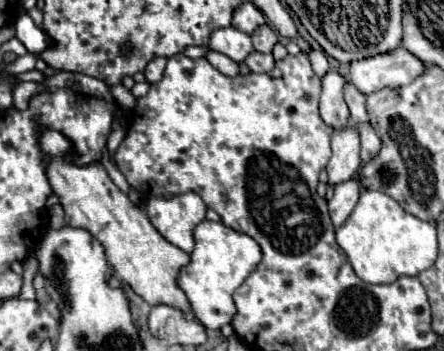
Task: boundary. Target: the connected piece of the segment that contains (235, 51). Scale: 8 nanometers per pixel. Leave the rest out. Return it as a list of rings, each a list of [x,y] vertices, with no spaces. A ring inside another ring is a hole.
[[[226,27],[226,29],[218,29],[212,33],[208,47],[212,51],[218,51],[226,57],[230,57],[236,63],[242,63],[252,51],[252,39],[250,35],[234,29],[234,27]]]

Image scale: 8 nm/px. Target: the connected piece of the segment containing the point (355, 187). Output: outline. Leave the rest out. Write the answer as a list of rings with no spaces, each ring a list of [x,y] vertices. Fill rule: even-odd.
[[[354,179],[334,187],[334,197],[328,201],[328,209],[330,209],[330,219],[336,229],[348,221],[350,213],[354,211],[358,203],[358,195],[360,195],[360,185]]]

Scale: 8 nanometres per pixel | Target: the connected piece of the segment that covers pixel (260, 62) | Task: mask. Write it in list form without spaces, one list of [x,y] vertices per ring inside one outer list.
[[[252,53],[250,59],[246,59],[246,65],[250,67],[252,73],[268,73],[274,69],[274,57],[264,55],[264,53]]]

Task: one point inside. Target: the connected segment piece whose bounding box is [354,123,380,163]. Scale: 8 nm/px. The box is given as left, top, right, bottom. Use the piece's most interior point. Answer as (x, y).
(370, 143)

